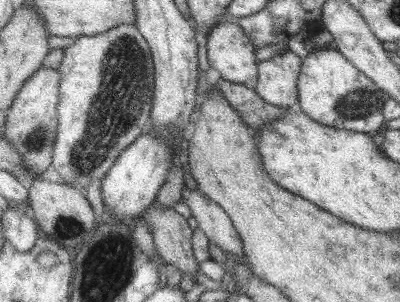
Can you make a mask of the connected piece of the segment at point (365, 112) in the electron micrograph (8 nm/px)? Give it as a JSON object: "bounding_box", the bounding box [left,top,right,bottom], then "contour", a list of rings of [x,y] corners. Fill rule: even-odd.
{"bounding_box":[296,47,383,134],"contour":[[[321,47],[308,53],[301,60],[296,88],[300,110],[317,123],[368,134],[383,123],[383,91],[336,49]]]}

